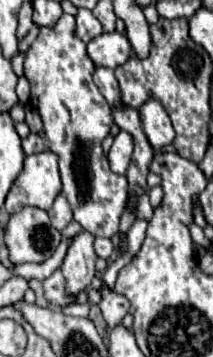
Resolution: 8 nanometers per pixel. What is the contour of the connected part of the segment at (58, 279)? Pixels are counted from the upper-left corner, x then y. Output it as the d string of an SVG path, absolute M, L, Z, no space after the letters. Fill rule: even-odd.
M56 269L46 281L44 281L44 295L50 305L54 307L66 307L70 303L76 303L74 295L68 295L66 291L66 279L60 269Z

